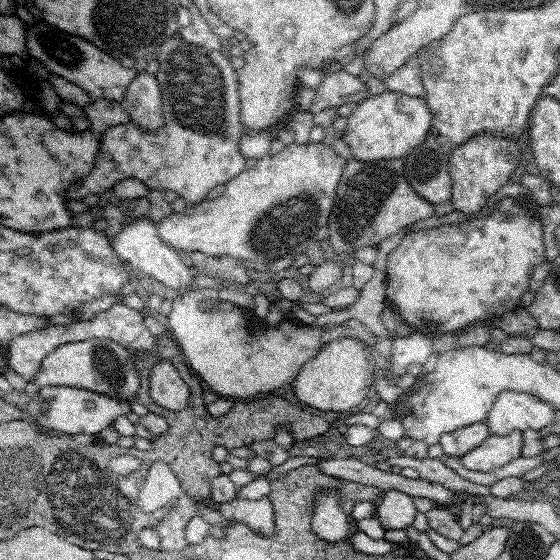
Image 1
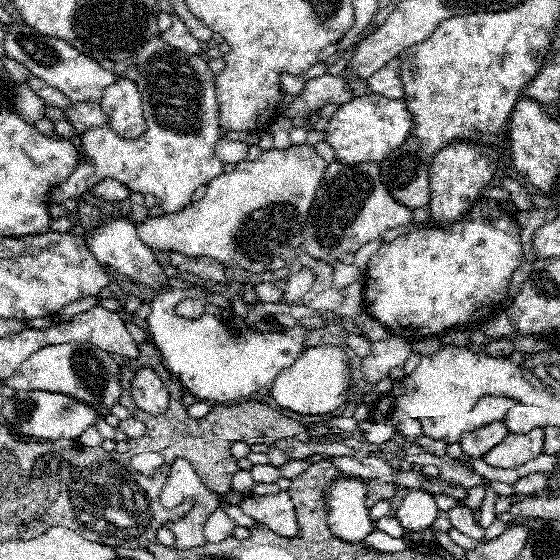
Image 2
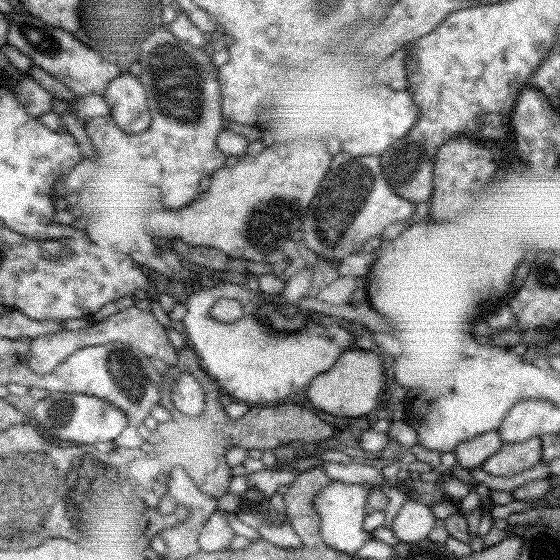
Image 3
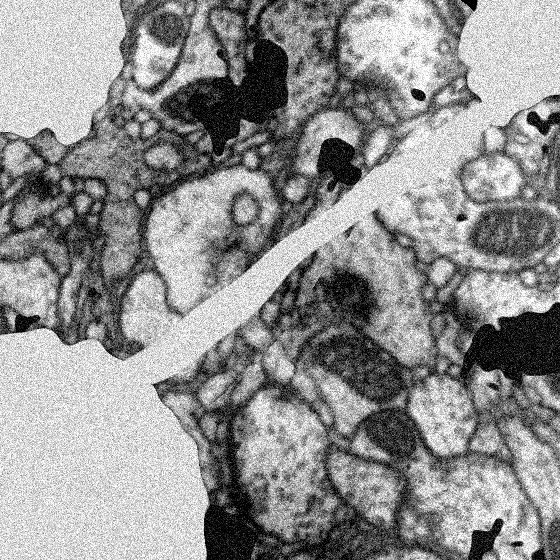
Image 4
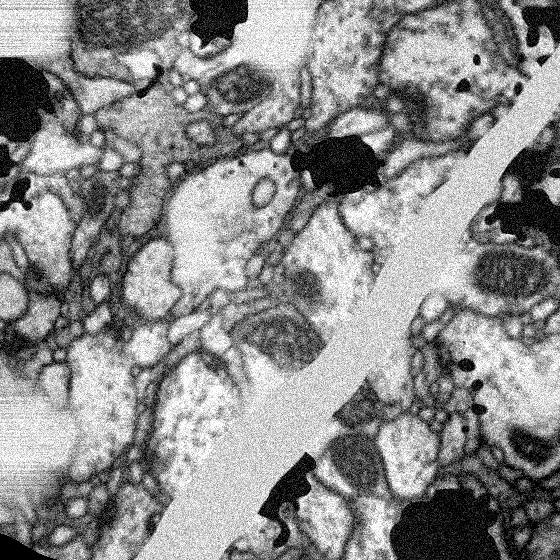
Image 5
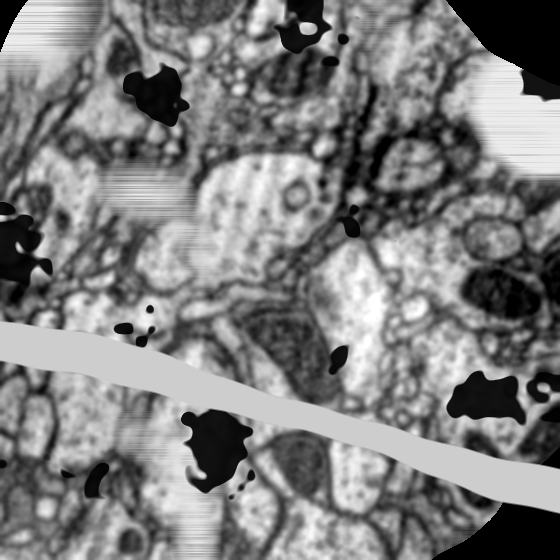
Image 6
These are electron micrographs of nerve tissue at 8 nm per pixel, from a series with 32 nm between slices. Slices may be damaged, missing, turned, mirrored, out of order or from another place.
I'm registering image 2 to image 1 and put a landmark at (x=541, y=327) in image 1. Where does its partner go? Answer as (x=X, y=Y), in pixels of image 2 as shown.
(x=521, y=330)

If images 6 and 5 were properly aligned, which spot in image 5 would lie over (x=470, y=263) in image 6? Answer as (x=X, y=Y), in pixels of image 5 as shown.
(x=478, y=250)

